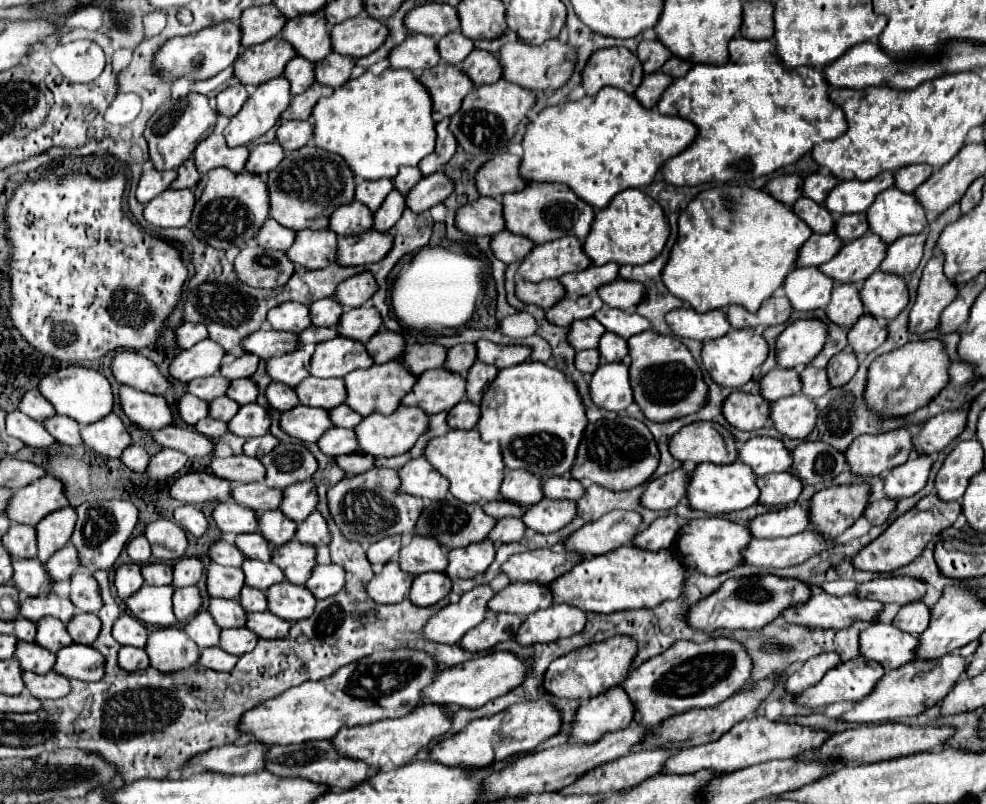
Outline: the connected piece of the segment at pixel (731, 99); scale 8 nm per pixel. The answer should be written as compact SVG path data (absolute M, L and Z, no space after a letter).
M734 37L728 43L728 51L730 59L726 65L694 65L688 75L674 79L674 83L666 89L658 103L660 113L684 117L698 127L698 137L694 139L694 143L664 163L662 173L666 183L700 185L710 181L726 183L736 179L756 179L780 167L796 163L808 151L812 151L814 145L844 135L848 127L844 111L830 101L830 87L822 69L798 67L788 71L776 55L772 39L752 41L744 37Z

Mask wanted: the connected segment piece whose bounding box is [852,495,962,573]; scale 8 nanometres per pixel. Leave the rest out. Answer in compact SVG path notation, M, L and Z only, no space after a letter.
M938 495L922 497L914 509L910 509L908 513L898 517L876 541L866 545L852 559L852 563L854 563L856 569L876 571L876 573L890 573L890 571L894 571L898 567L904 567L924 551L924 547L928 545L928 541L934 539L934 535L938 535L944 527L952 525L958 519L960 513L962 513L962 507L960 507L958 501L944 503L944 501L938 499Z

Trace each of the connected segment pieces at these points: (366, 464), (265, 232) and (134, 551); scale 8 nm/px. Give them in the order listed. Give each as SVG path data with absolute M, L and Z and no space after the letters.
M350 453L350 455L338 455L336 461L348 475L356 475L356 473L364 473L364 471L372 469L376 459L372 459L372 455L364 455L364 453Z
M268 219L254 239L258 241L260 247L286 251L296 241L296 233L288 231L288 227L280 227L280 223L276 223L274 219Z
M138 535L128 543L128 557L134 563L146 563L152 559L152 549L148 539L144 539L144 535Z

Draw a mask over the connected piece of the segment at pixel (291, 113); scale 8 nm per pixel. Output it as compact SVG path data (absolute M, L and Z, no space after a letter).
M314 83L314 85L312 85L308 91L304 91L302 95L292 97L288 109L282 113L282 121L288 121L288 119L310 119L312 107L318 103L318 99L332 95L332 91L334 91L334 89L328 87L328 85Z

